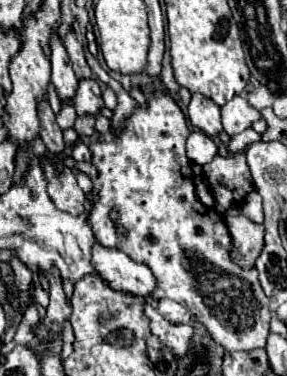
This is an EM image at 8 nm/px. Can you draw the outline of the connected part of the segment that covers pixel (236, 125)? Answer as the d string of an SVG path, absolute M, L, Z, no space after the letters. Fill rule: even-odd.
M235 96L225 106L221 106L221 114L223 114L223 130L229 136L235 136L251 128L251 124L261 118L261 112L255 110L243 96Z

